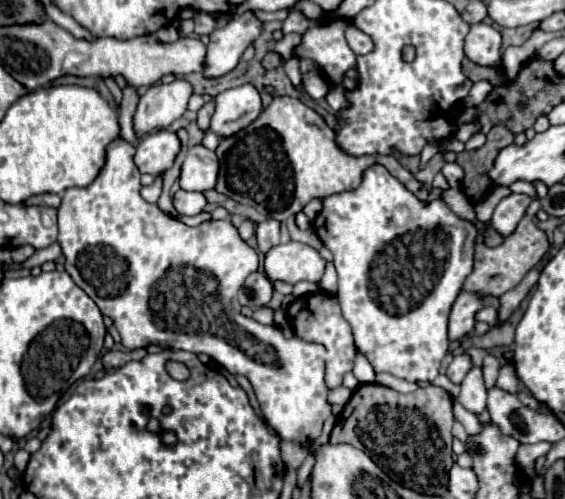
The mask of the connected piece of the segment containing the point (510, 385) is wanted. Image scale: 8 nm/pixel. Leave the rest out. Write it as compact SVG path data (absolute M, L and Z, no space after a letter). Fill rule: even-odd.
M507 364L507 366L501 368L501 374L499 374L499 378L497 378L496 385L505 392L517 392L517 378L515 378L515 368L513 368L513 364Z

